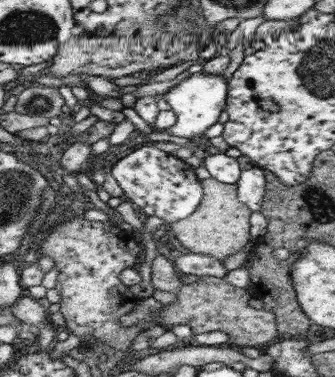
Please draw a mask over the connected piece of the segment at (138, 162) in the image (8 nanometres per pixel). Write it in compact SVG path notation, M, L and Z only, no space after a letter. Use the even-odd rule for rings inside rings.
M143 145L117 160L111 176L123 191L122 199L131 201L147 216L161 218L165 224L190 216L202 198L200 182L194 174L195 161L181 161L152 145Z

